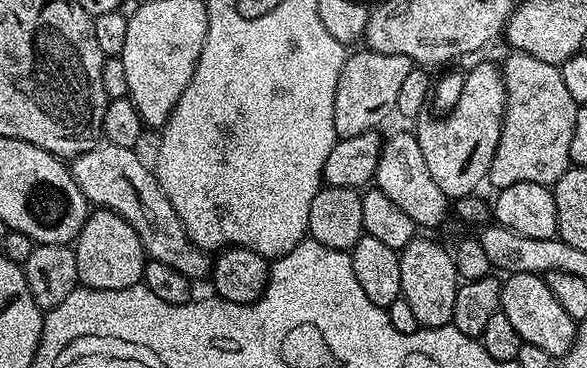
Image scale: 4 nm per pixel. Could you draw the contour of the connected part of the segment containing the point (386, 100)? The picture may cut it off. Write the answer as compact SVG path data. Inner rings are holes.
M362 50L354 54L346 55L345 65L343 70L339 74L339 86L335 86L335 130L337 131L340 139L346 140L347 138L355 138L355 134L363 134L364 132L372 132L380 129L380 124L388 118L389 115L393 116L397 111L397 101L399 90L402 87L402 83L406 80L407 74L411 73L411 70L415 67L414 62L411 58L407 58L403 54L379 54L378 52L370 52L368 50Z

